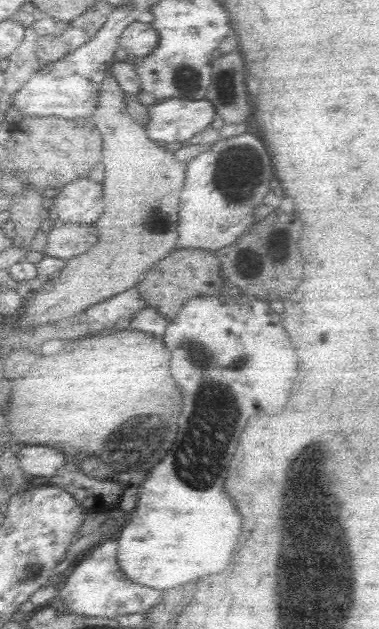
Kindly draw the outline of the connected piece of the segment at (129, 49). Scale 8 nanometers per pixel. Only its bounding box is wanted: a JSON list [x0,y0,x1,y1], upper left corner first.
[119,21,158,59]

